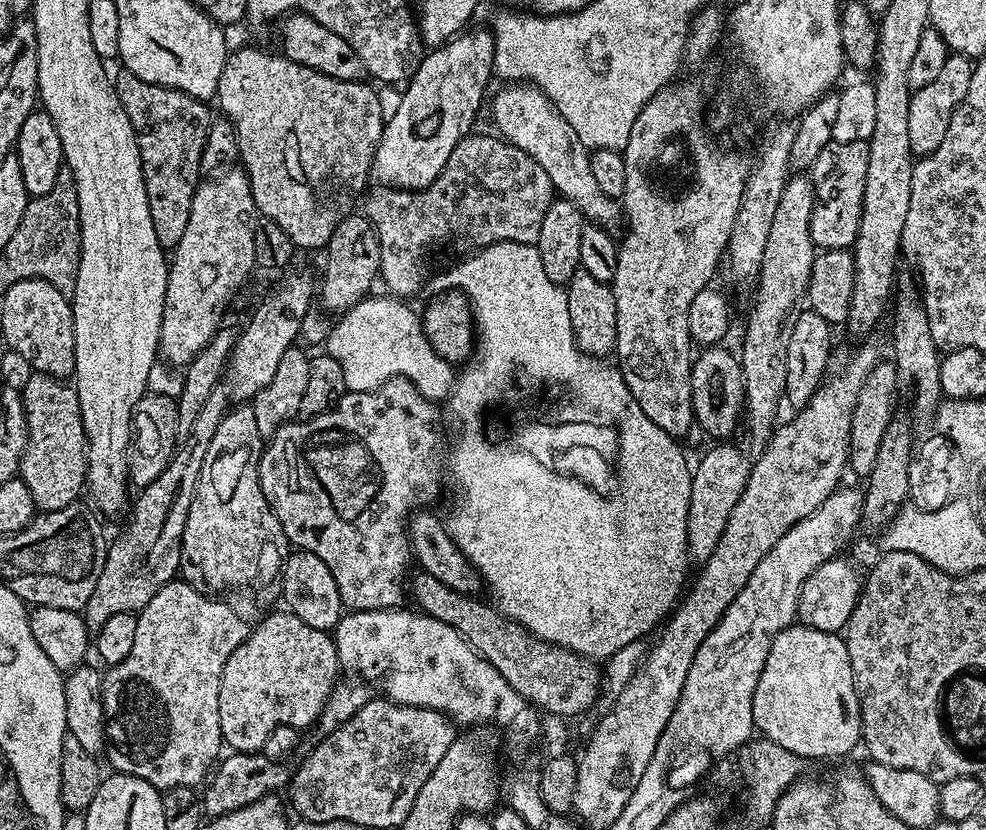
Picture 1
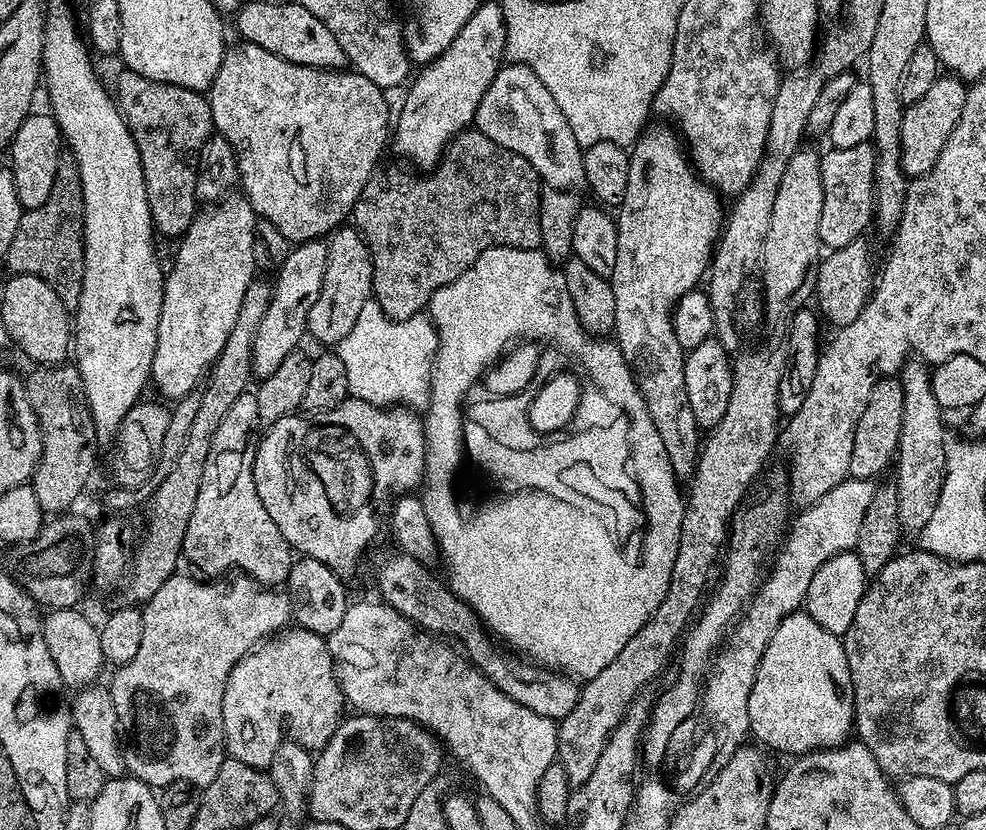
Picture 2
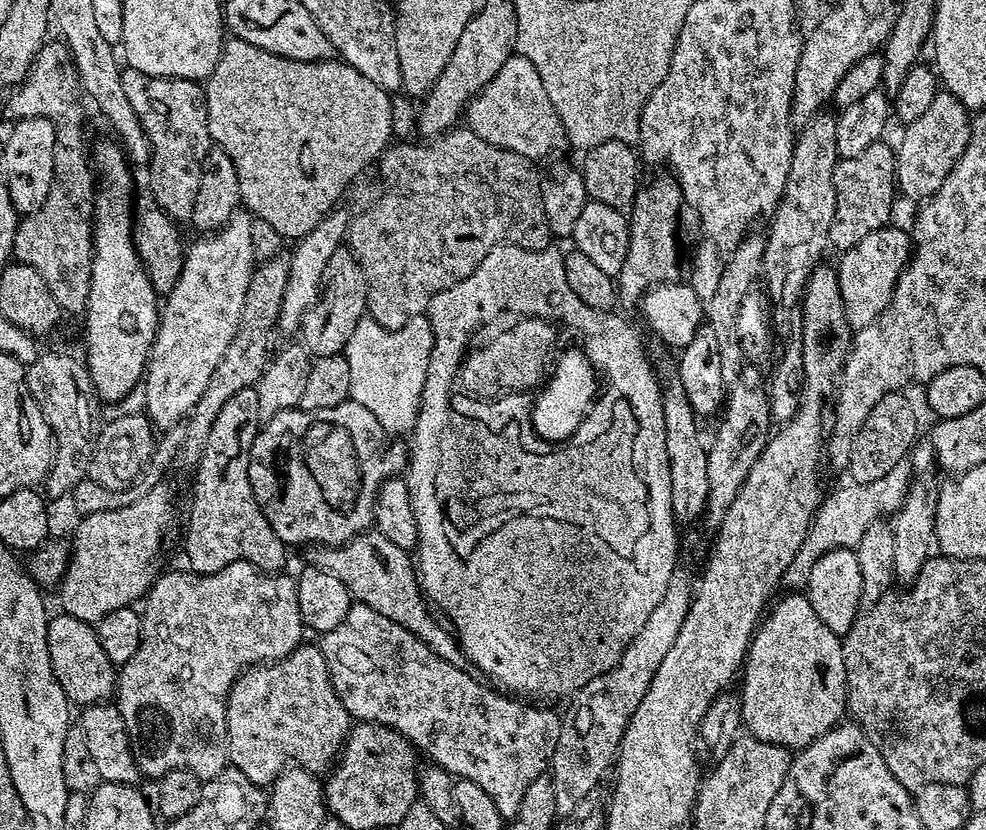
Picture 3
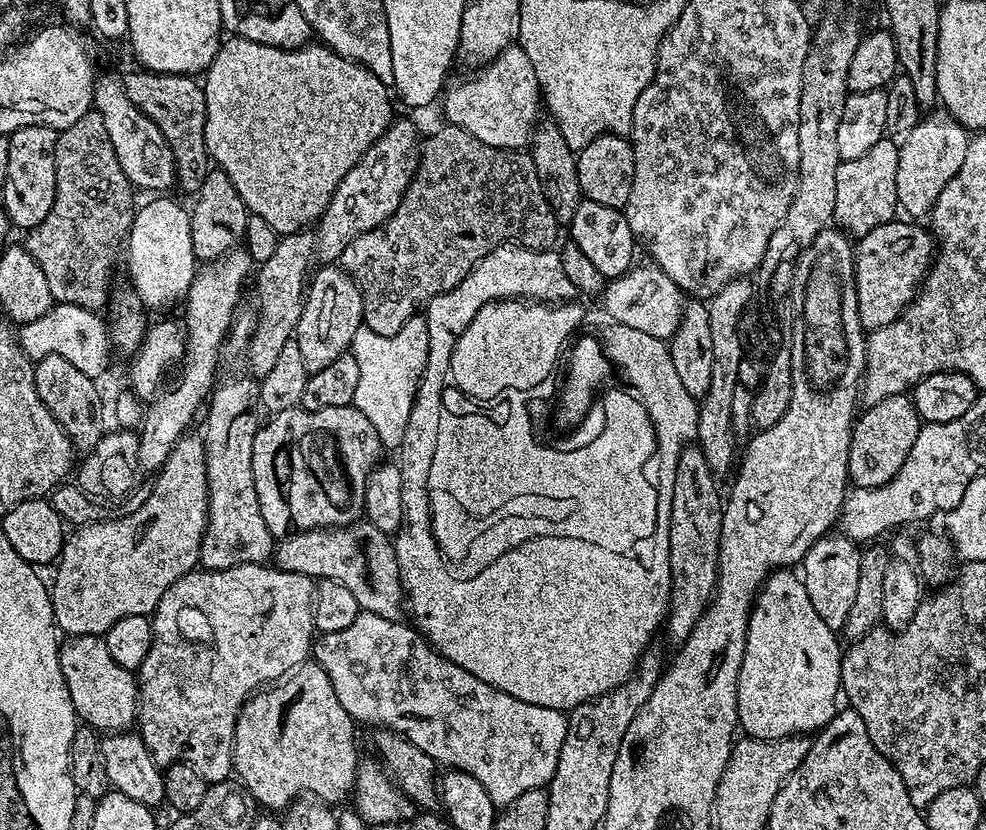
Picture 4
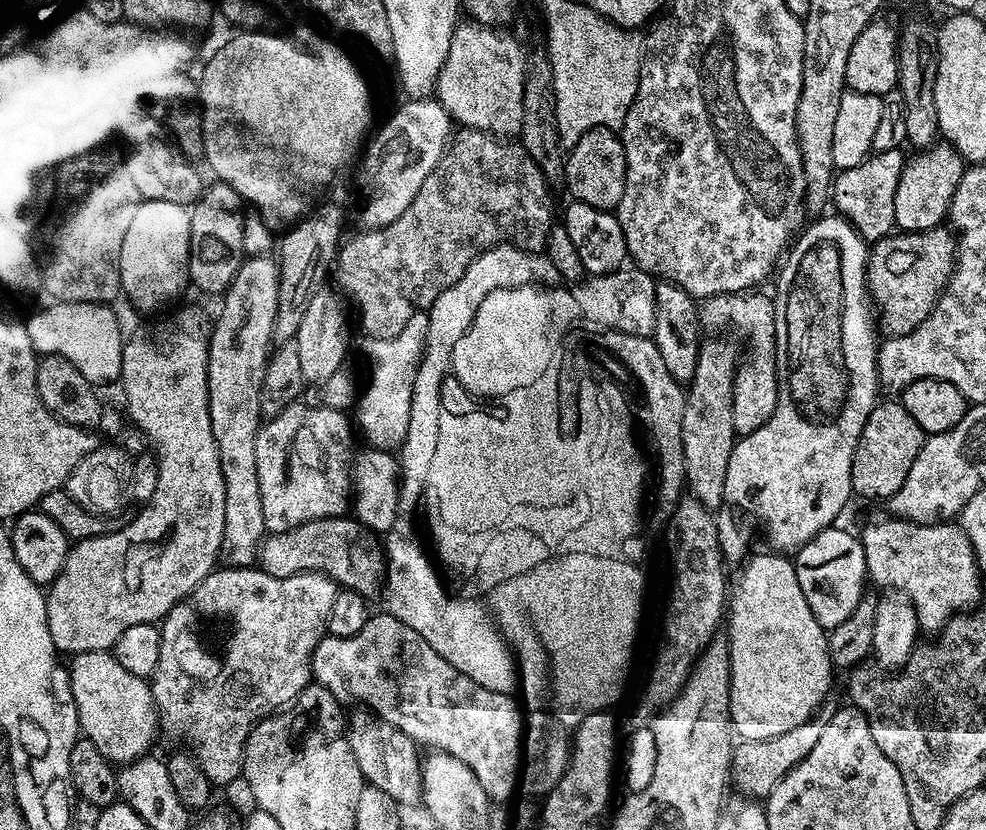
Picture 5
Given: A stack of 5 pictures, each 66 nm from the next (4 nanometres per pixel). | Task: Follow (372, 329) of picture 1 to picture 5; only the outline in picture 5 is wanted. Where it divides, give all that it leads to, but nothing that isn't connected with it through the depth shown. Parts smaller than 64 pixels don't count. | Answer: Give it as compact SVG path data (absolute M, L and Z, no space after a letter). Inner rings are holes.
M427 311L414 314L394 338L385 340L369 339L368 343L368 385L363 385L355 405L355 423L358 432L368 439L367 443L383 452L396 450L403 440L409 439L407 426L413 422L410 414L411 387L415 372L419 368L426 342Z

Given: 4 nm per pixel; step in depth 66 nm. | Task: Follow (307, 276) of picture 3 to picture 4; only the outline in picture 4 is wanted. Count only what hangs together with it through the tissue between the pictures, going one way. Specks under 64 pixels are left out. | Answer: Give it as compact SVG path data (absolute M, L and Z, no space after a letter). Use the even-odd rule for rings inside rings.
M393 119L378 142L374 142L374 146L370 146L370 150L366 150L366 154L362 154L360 161L352 167L350 174L338 182L326 210L321 214L318 221L320 232L315 233L316 256L324 259L321 261L339 261L354 238L372 232L392 217L416 175L421 148L422 140L416 137L415 126L408 120Z

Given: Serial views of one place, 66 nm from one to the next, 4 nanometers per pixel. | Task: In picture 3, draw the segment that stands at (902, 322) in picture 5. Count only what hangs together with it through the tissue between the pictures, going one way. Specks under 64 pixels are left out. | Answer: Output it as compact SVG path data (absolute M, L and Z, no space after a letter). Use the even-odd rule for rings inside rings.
M885 226L866 234L862 242L843 249L840 264L835 265L840 297L844 313L848 319L848 327L855 330L866 326L882 314L888 305L889 298L896 285L900 273L908 267L912 254L912 237L900 228Z

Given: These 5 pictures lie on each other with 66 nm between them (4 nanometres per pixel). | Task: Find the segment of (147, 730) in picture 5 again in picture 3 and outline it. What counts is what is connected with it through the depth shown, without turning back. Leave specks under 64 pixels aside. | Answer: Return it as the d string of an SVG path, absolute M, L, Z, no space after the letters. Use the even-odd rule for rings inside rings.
M67 614L59 615L53 615L48 622L48 649L52 669L60 679L62 690L73 705L87 706L107 701L117 686L117 665L106 658L106 650L102 650L102 642L98 642L93 625Z

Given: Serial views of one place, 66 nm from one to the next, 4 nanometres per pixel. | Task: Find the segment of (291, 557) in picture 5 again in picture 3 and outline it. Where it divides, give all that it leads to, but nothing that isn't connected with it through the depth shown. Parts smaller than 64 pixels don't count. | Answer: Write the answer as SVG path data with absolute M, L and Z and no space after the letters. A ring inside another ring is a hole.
M369 530L347 540L345 544L316 546L311 552L311 567L326 570L326 574L334 574L334 578L338 578L342 586L346 586L355 603L370 606L370 610L378 610L382 618L398 622L398 626L410 630L410 634L426 642L426 646L430 646L434 654L446 658L446 662L463 669L469 667L453 629L430 607L418 579L413 557L402 546L394 546L394 542L386 538L386 534Z

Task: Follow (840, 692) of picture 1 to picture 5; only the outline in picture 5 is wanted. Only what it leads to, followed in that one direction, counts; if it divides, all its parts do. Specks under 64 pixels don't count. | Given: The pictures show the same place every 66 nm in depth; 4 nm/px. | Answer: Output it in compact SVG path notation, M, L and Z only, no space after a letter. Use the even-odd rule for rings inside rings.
M775 555L749 559L743 565L740 585L737 588L735 585L730 596L728 626L732 632L728 634L728 641L732 655L732 718L735 731L739 735L741 732L745 741L778 738L778 734L802 726L819 713L816 711L820 703L832 688L834 669L828 653L828 632L818 618L814 618L810 602L806 602L806 594L802 594L795 563L787 555Z

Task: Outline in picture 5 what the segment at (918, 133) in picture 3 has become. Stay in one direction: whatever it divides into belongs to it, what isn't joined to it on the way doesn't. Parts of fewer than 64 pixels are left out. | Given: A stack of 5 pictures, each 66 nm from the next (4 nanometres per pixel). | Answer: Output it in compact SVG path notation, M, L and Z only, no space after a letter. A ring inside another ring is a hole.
M937 142L915 155L913 160L911 157L905 163L898 182L898 194L894 196L896 228L901 232L925 232L941 227L951 213L954 190L958 190L966 167L958 150L948 142Z

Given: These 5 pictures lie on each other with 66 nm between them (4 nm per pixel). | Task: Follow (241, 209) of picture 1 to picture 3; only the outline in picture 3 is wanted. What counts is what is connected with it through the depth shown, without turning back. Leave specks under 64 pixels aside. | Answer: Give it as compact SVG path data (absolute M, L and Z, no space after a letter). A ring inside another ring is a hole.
M238 210L221 228L201 235L192 245L187 245L181 276L171 291L166 294L160 313L160 325L156 327L156 340L148 355L148 366L142 377L144 408L153 429L171 430L183 425L194 410L198 398L206 391L210 376L218 370L222 354L226 354L230 342L234 342L236 328L242 318L242 306L246 302L246 286L250 286L252 269L256 264L254 246L250 242L250 226L253 215L247 210Z

